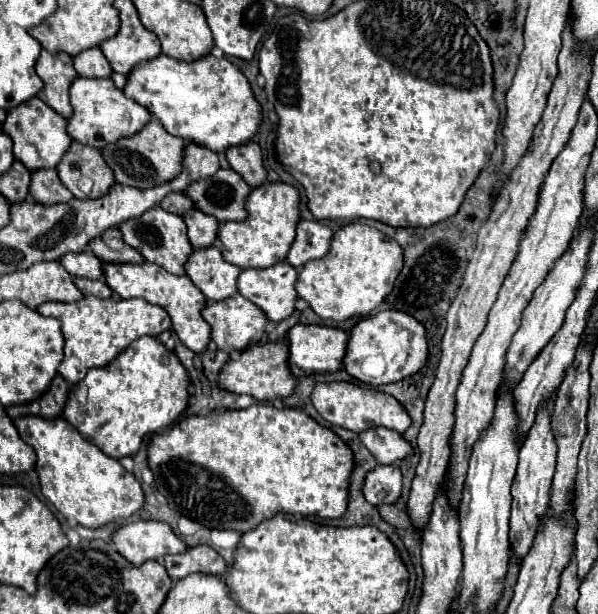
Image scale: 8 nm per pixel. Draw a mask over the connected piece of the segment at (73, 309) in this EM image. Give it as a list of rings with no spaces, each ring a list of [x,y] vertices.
[[[88,295],[78,303],[48,301],[36,309],[46,317],[56,317],[62,321],[66,347],[64,347],[64,361],[58,373],[70,385],[80,383],[80,379],[84,379],[88,369],[108,365],[114,359],[114,355],[120,355],[120,351],[124,351],[124,347],[128,347],[132,341],[144,335],[160,335],[162,331],[168,331],[172,327],[172,319],[170,315],[166,315],[162,307],[146,303],[144,299],[120,299],[120,301],[116,299],[118,297],[98,299]]]

